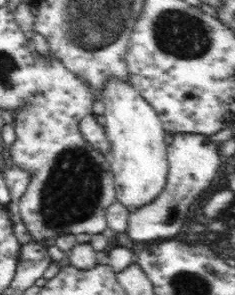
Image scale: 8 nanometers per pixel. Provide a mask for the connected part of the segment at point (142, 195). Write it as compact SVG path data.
M107 80L103 88L105 110L104 131L113 154L111 172L114 178L116 200L129 211L149 205L153 202L166 184L168 174L167 147L165 143L166 130L163 128L159 115L152 106L140 97L138 90L130 81Z

